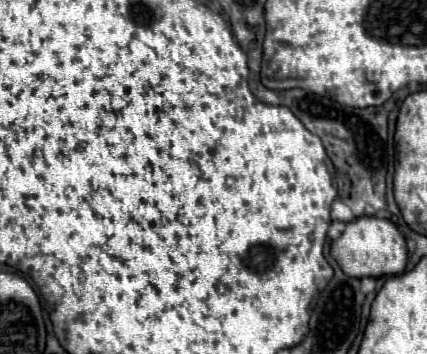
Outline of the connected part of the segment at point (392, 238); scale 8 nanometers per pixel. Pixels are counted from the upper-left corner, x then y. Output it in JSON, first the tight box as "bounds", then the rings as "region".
{"bounds":[330,216,408,278],"region":[[[362,216],[346,224],[344,234],[332,242],[330,254],[340,264],[344,274],[352,278],[364,278],[364,276],[378,278],[378,276],[402,274],[408,264],[408,248],[404,236],[390,220],[376,216]]]}

